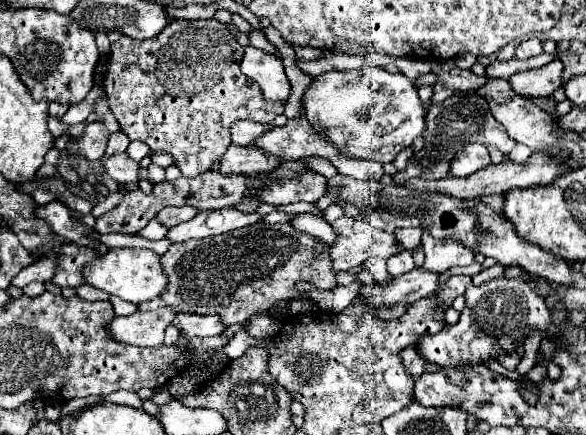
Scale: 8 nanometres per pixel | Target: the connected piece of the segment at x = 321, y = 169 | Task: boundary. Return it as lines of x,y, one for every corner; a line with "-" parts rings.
310,157
310,159
300,159
300,161
302,161
302,163
310,163
310,169
314,169
314,171
318,171
318,173
326,175
328,179
336,175
336,167
334,167
330,161
326,161
326,159

